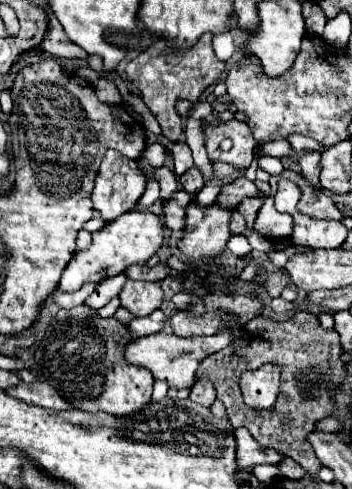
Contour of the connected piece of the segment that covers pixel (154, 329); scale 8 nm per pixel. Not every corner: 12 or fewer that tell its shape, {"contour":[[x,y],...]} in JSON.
{"contour":[[158,309],[128,325],[132,339],[158,333],[164,313]]}

